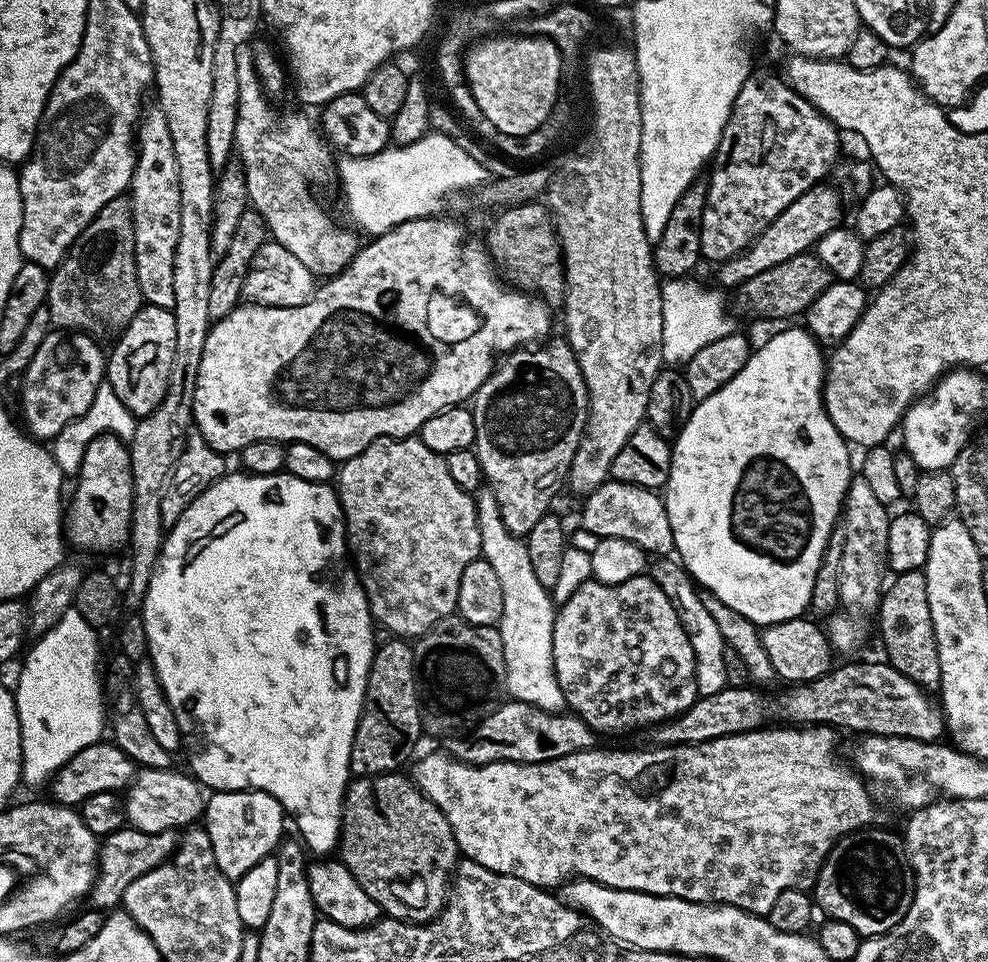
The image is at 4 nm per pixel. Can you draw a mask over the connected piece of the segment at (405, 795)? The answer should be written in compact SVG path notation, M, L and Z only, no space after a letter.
M399 771L380 776L358 776L344 789L344 819L340 830L338 859L358 878L358 886L378 902L381 913L408 924L426 924L440 915L448 900L450 881L458 863L454 830L446 822L446 814L438 810L418 785Z

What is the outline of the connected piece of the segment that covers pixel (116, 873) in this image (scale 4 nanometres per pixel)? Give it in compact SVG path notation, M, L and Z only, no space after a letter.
M131 826L119 828L114 834L103 837L98 844L98 871L90 893L91 907L96 910L115 909L124 899L126 886L142 878L142 874L162 866L162 862L166 862L176 851L177 843L175 831L143 832Z

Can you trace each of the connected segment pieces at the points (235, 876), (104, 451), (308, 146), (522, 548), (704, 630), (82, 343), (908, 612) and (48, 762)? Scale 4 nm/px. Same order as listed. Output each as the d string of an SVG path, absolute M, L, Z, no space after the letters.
M217 792L207 797L202 813L202 826L210 834L214 846L214 862L230 881L238 881L250 866L273 855L281 843L286 813L282 805L265 792Z
M103 435L94 438L90 446L86 446L86 454L82 456L82 466L78 475L75 477L76 489L72 492L72 501L66 504L66 540L69 545L81 548L84 552L110 552L114 548L123 549L128 542L128 531L130 530L130 518L132 517L132 463L128 453L128 444L120 440L117 436Z
M245 46L238 50L238 126L234 152L244 165L246 190L251 207L264 219L271 239L290 250L316 278L335 276L360 251L362 240L359 240L361 237L355 231L352 233L348 228L339 228L338 225L332 224L331 218L324 213L323 206L312 197L312 192L308 189L308 184L316 184L319 180L326 179L328 171L331 168L333 171L333 153L318 131L313 117L311 120L300 112L276 113L268 103L270 100L260 85L251 47Z
M481 490L475 493L474 499L482 558L494 566L498 582L502 585L502 618L498 627L506 662L504 687L507 695L547 712L563 712L566 705L562 686L558 686L552 654L557 605L552 603L551 591L534 575L527 543L506 530L506 522L502 522L502 514L492 491Z
M660 558L655 563L656 565L652 569L650 568L651 578L654 582L658 582L658 586L662 586L662 594L666 594L666 598L670 598L670 602L690 638L690 646L694 650L696 695L702 697L718 694L718 690L722 690L727 685L726 665L723 658L726 645L722 634L719 633L718 625L704 607L703 595L698 591L697 585L679 559Z
M49 330L46 338L42 338L38 354L30 358L30 366L23 373L24 385L18 393L24 411L23 427L35 439L51 441L70 422L90 410L98 386L106 380L106 352L96 344L99 343L84 332L65 334Z
M923 571L901 572L896 581L885 587L878 609L880 616L880 640L884 643L887 663L894 670L906 674L925 692L932 694L939 689L942 666L938 662L938 646L934 634L934 622L930 618L930 602L926 594L926 578Z
M73 610L62 614L62 618L54 628L39 637L32 649L27 649L23 657L24 669L20 672L20 681L14 684L16 709L20 719L22 734L22 754L24 755L24 771L22 780L25 785L40 788L49 783L56 771L78 750L97 743L101 739L100 731L106 728L106 700L102 695L102 676L96 673L96 663L100 660L100 648L96 645L97 629L88 624L86 618Z

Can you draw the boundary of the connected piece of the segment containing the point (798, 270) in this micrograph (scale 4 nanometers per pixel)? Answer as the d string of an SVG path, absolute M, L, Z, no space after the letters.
M809 250L802 254L794 254L794 258L786 258L786 262L778 262L778 266L770 266L770 270L762 270L762 274L742 282L740 287L735 289L734 296L736 296L737 306L748 316L757 316L760 320L788 322L791 321L788 320L791 316L799 317L807 312L814 298L818 298L818 294L825 292L832 283L834 283L834 277L826 266L826 262L822 262L822 258L818 258L815 251Z

